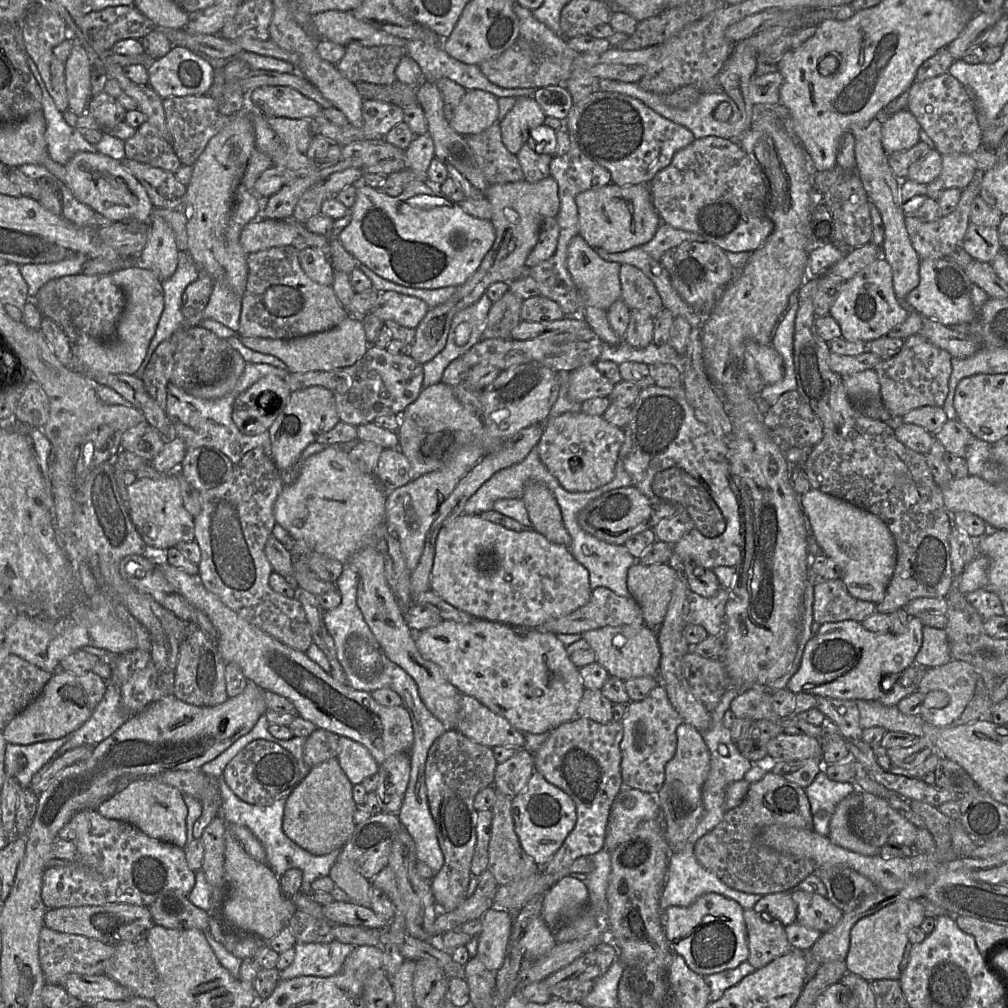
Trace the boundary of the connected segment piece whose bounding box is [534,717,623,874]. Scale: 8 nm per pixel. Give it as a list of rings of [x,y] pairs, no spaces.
[[[576,717],[548,733],[546,741],[535,752],[535,770],[550,784],[570,796],[576,807],[574,829],[552,859],[538,871],[554,874],[570,866],[577,858],[589,857],[604,847],[611,806],[623,785],[621,776],[621,749],[623,738],[621,721],[600,724]]]

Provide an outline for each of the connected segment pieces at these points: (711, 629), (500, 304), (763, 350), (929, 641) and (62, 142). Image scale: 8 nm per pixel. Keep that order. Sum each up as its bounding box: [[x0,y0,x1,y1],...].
[[688,588,729,637],[482,289,522,339],[745,340,784,386],[915,626,953,667],[28,57,98,165]]

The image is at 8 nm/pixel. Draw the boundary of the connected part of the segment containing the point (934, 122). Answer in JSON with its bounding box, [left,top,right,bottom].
[907,73,983,156]

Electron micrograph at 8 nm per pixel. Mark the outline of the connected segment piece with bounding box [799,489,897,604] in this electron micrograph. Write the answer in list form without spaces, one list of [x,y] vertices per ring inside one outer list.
[[[810,489],[799,498],[806,517],[806,530],[808,523],[824,555],[842,567],[842,576],[839,579],[845,584],[849,594],[859,600],[880,603],[885,596],[897,559],[895,540],[887,525],[869,511],[816,489]]]

